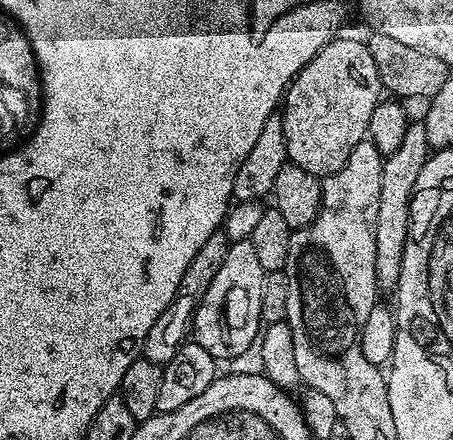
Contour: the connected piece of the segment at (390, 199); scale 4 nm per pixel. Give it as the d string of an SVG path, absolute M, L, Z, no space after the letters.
M413 121L408 124L399 148L384 160L376 232L377 277L382 290L392 290L398 284L401 261L404 260L405 241L408 239L408 225L411 223L411 197L415 191L417 178L421 175L421 169L424 168L430 154L431 148L423 123Z

